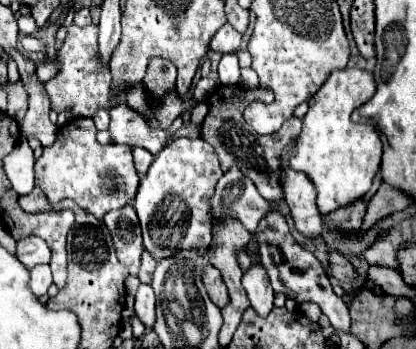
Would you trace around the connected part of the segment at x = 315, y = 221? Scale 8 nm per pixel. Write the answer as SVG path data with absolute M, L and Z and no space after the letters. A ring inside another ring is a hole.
M292 147L284 149L284 169L286 169L286 183L284 183L284 197L290 207L292 219L296 229L306 239L316 239L322 233L322 217L316 207L316 189L312 187L310 179L304 173L288 169L288 155Z

